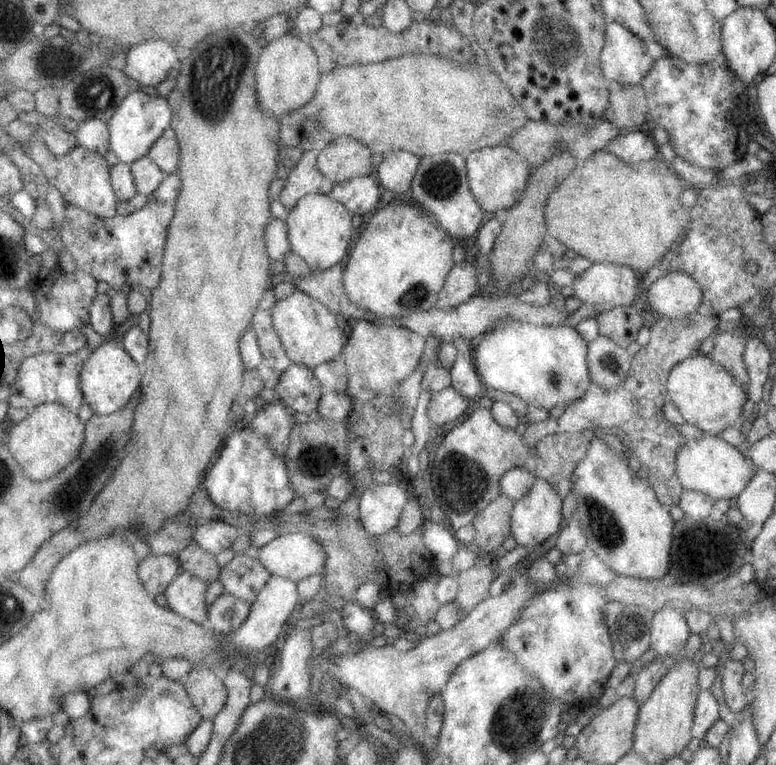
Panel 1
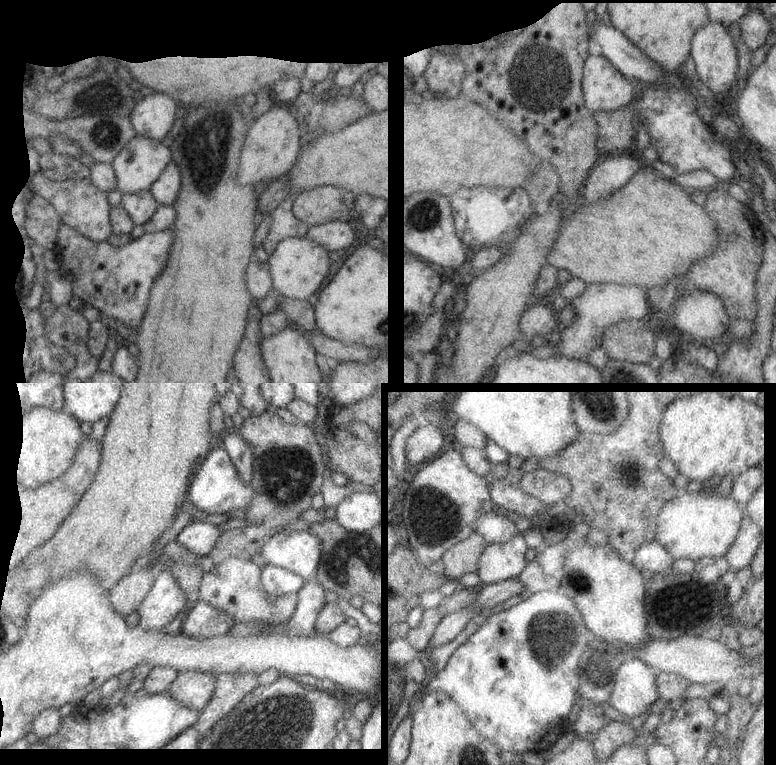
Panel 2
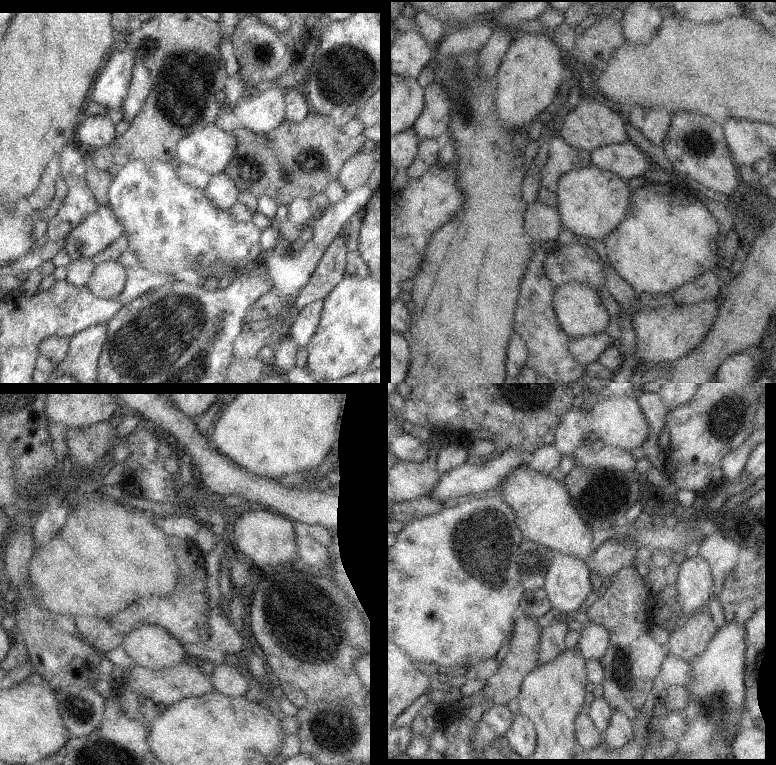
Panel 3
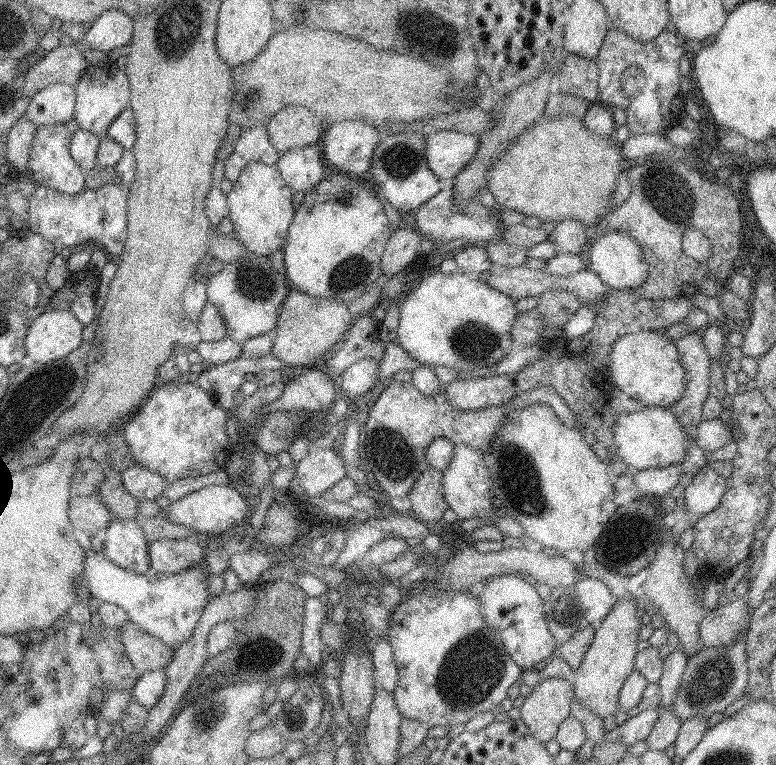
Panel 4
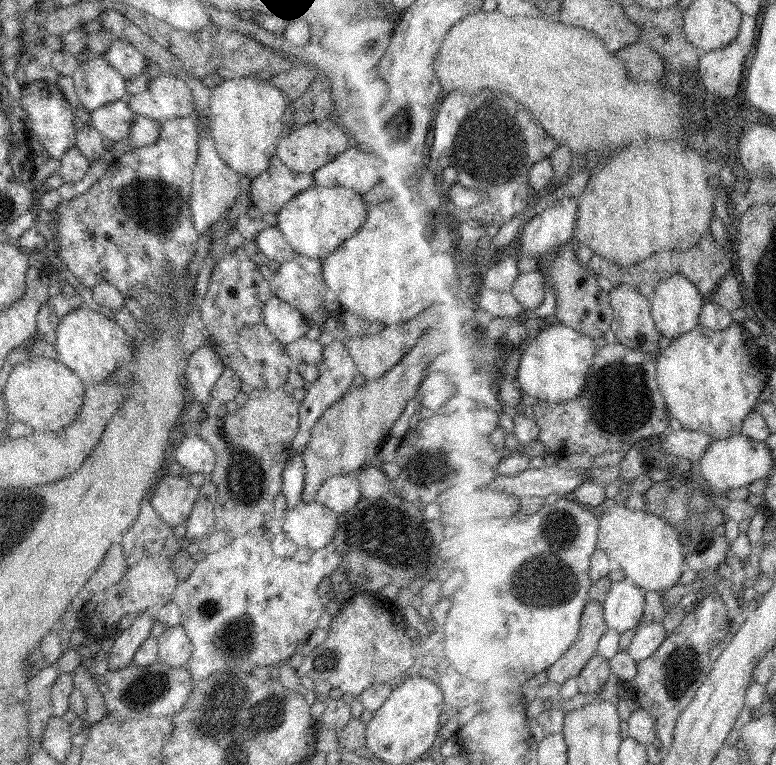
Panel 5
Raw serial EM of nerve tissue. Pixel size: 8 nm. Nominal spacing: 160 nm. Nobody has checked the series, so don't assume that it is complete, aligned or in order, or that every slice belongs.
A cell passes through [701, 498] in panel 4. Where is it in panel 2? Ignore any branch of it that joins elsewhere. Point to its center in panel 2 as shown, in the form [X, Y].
[740, 554]

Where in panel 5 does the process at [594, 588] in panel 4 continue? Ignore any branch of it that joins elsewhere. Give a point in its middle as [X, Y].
[623, 610]

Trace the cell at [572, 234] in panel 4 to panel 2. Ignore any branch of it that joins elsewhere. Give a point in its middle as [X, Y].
[603, 304]

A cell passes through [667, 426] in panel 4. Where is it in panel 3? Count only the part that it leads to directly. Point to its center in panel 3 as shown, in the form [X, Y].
[618, 422]

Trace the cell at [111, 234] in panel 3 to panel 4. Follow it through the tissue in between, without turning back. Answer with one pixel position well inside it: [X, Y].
[166, 557]

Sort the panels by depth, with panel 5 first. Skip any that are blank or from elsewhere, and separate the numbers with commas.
5, 3, 2, 1, 4

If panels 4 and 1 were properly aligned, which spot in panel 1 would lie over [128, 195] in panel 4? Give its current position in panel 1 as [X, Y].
[166, 224]

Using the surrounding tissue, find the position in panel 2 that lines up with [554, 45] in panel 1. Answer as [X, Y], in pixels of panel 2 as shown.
[536, 84]

